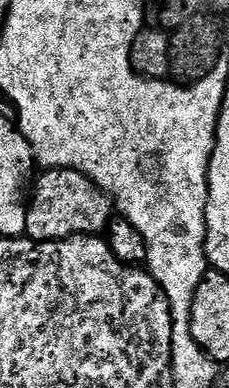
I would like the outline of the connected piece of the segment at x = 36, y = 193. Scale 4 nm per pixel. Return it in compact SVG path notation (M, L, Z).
M43 169L37 175L28 198L25 237L33 242L54 242L77 234L98 236L109 226L115 214L116 207L110 197L88 176L75 170Z

